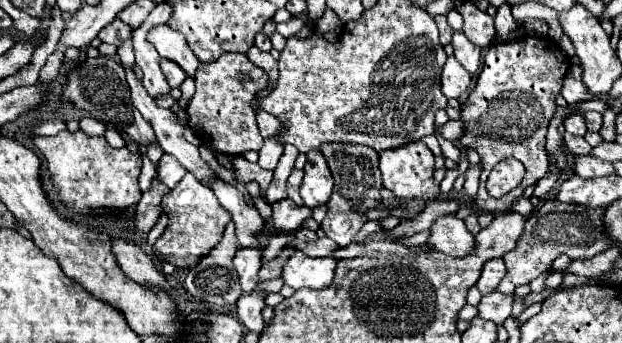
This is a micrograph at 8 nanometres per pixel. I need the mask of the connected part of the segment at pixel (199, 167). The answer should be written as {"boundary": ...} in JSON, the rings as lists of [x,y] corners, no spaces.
{"boundary":[[[127,70],[127,84],[131,90],[133,106],[153,126],[159,146],[167,154],[175,156],[181,162],[181,166],[185,166],[199,182],[205,184],[205,174],[211,174],[213,168],[205,164],[199,156],[199,150],[183,138],[185,124],[171,110],[159,108],[131,70]]]}

